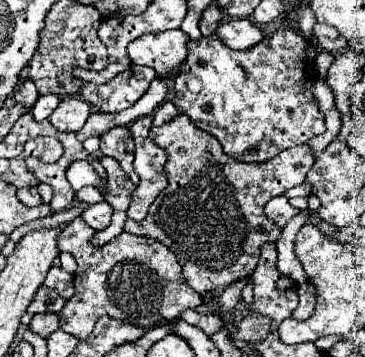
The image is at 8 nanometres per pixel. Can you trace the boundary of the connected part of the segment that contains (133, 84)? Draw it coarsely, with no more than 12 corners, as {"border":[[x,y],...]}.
{"border":[[131,64],[109,84],[87,84],[79,96],[103,112],[131,108],[153,68]]}

